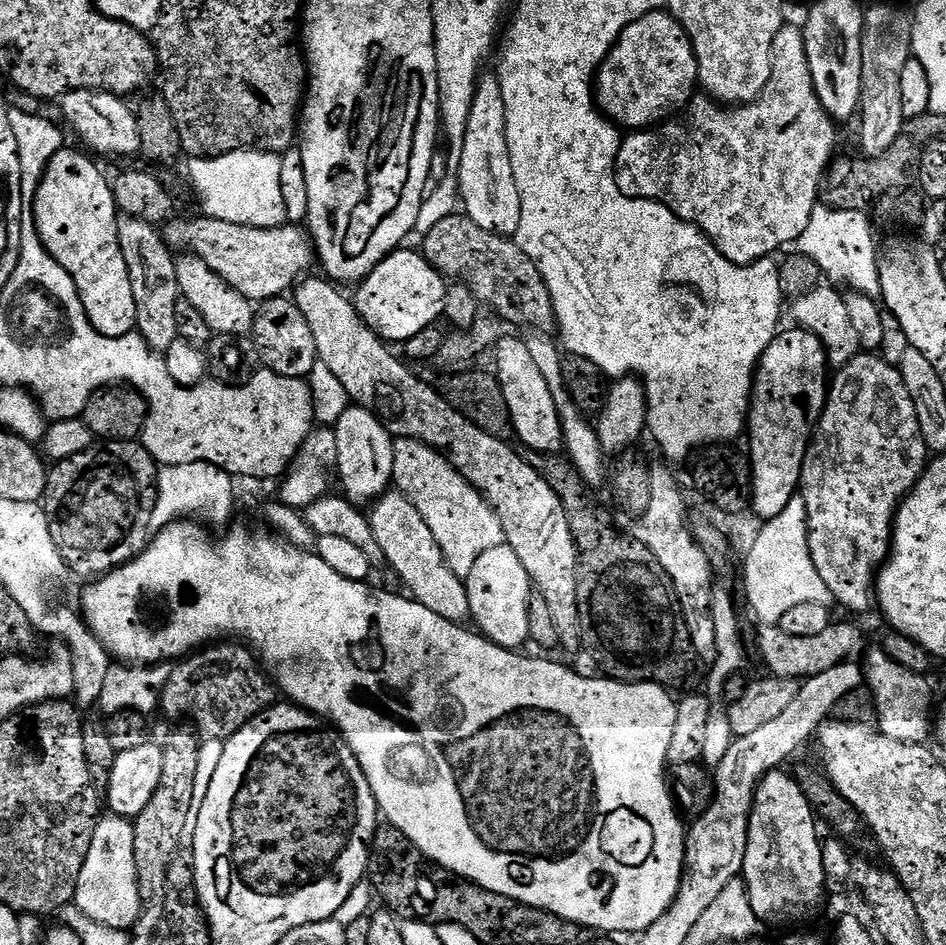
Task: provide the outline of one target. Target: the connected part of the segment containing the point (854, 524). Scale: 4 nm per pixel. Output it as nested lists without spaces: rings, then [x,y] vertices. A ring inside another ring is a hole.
[[[858,354],[831,377],[828,401],[800,468],[798,492],[806,502],[810,558],[814,558],[814,566],[837,605],[852,612],[873,607],[876,577],[892,547],[896,511],[929,463],[930,453],[920,433],[916,407],[897,365],[887,364],[880,354]]]

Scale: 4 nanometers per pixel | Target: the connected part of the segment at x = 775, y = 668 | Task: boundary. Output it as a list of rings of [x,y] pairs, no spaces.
[[[833,622],[822,634],[814,634],[814,638],[794,638],[794,634],[786,634],[779,626],[764,626],[760,632],[760,656],[769,668],[773,677],[782,680],[803,681],[809,676],[817,676],[833,668],[835,664],[845,663],[851,652],[860,648],[860,632],[852,624]]]

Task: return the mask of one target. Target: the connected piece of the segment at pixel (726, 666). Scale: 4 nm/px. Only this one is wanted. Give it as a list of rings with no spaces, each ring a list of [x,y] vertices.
[[[720,582],[713,585],[709,615],[712,615],[714,618],[716,655],[713,657],[712,663],[714,664],[708,676],[708,690],[706,692],[713,700],[710,703],[708,720],[705,732],[703,732],[702,754],[700,758],[705,767],[715,768],[726,756],[726,751],[730,748],[734,739],[733,728],[730,726],[729,720],[729,705],[721,700],[725,690],[725,682],[731,676],[741,671],[742,667],[740,666],[744,660],[744,648],[740,638],[740,624],[738,622],[736,604],[728,585],[720,584]]]

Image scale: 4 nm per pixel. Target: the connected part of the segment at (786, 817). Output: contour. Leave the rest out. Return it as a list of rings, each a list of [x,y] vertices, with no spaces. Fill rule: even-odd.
[[[784,770],[768,772],[756,788],[756,797],[752,803],[752,813],[748,823],[748,841],[746,842],[746,862],[742,879],[747,884],[750,906],[760,922],[768,924],[796,924],[800,916],[820,904],[824,896],[826,877],[822,866],[822,836],[816,833],[818,817],[812,810],[811,802],[802,794],[795,779]]]

